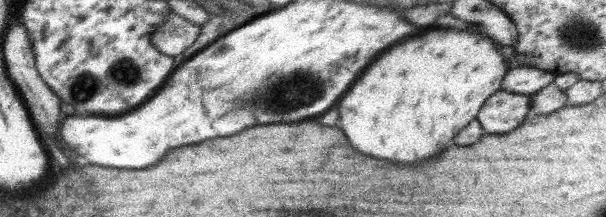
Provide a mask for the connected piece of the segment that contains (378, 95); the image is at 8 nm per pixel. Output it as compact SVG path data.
M444 27L430 30L384 52L362 78L343 93L342 100L336 103L340 118L337 126L344 132L348 144L360 154L392 164L416 164L453 144L456 133L476 118L486 98L500 88L508 69L494 43L480 32L466 33Z

